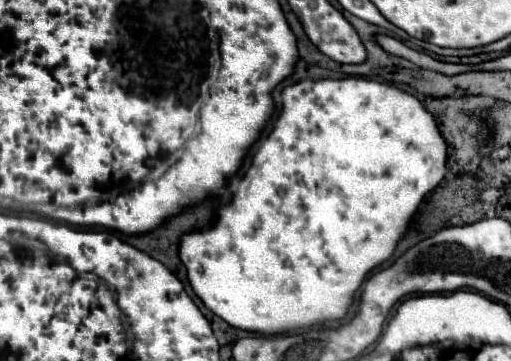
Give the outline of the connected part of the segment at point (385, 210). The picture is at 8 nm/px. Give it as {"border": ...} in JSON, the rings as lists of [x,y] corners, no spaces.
{"border":[[[346,76],[339,79],[325,78],[325,80],[305,78],[297,84],[285,86],[281,92],[281,114],[277,116],[273,130],[261,140],[249,170],[241,178],[237,178],[231,202],[217,208],[217,218],[209,228],[191,230],[179,236],[179,256],[187,266],[187,276],[193,286],[193,292],[203,300],[203,304],[213,314],[223,318],[229,326],[247,332],[259,332],[263,336],[288,335],[297,332],[299,328],[317,329],[326,323],[329,325],[340,323],[347,316],[365,276],[375,266],[389,260],[399,240],[407,234],[409,224],[419,210],[417,202],[421,204],[425,196],[431,190],[435,190],[439,182],[445,178],[447,172],[445,164],[447,164],[447,142],[443,134],[439,134],[433,114],[415,96],[399,90],[393,84],[381,84],[364,77]]]}

